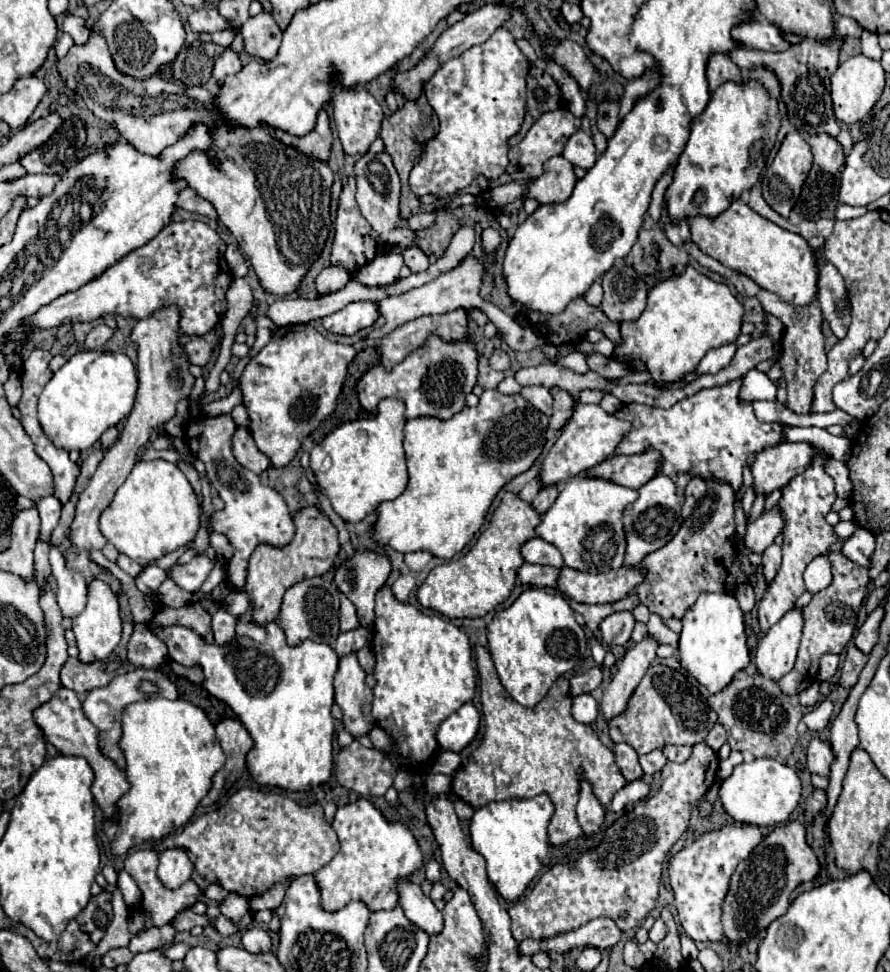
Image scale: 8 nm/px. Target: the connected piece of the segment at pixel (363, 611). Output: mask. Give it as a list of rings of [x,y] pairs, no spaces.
[[[356,551],[356,555],[352,559],[344,561],[334,573],[334,585],[356,605],[360,625],[366,629],[372,629],[372,625],[374,625],[374,597],[376,597],[376,591],[386,583],[390,571],[392,571],[392,567],[386,557],[380,557],[376,553]]]

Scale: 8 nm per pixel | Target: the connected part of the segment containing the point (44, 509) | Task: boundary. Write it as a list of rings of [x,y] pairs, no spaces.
[[[54,495],[38,501],[38,513],[40,513],[40,519],[42,519],[40,537],[44,537],[44,541],[50,541],[50,535],[52,535],[54,527],[58,525],[58,519],[60,519],[60,511],[62,511],[62,503]]]

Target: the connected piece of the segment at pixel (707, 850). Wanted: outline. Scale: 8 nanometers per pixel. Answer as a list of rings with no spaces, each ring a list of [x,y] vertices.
[[[726,825],[718,831],[704,833],[690,847],[684,847],[670,861],[670,883],[676,895],[676,913],[682,931],[696,943],[722,941],[720,925],[720,901],[728,893],[728,881],[740,861],[744,861],[752,849],[764,839],[762,829],[756,825]]]

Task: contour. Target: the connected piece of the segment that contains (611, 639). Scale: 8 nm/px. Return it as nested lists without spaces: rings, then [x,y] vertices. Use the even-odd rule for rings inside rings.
[[[618,611],[608,615],[602,623],[600,623],[600,633],[602,633],[602,641],[608,643],[610,647],[616,645],[624,645],[634,629],[634,617],[630,611]]]

